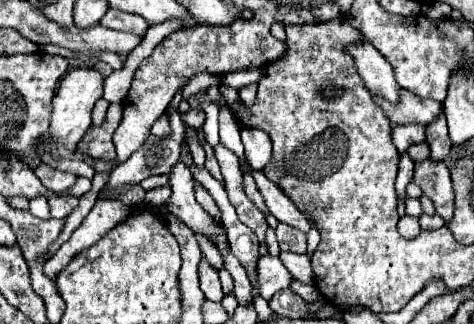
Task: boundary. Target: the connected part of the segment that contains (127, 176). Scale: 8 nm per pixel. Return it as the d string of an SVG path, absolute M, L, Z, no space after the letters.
M168 108L168 114L170 114L172 132L170 132L166 138L160 138L160 136L150 134L148 140L146 140L124 164L118 164L118 166L112 170L112 174L110 174L110 178L108 178L108 184L102 188L102 196L108 198L114 190L124 188L124 186L140 184L144 178L154 176L154 174L170 174L172 166L174 166L174 164L178 162L178 158L180 158L180 148L182 148L182 142L184 142L184 132L186 132L186 128L184 128L184 122L182 122L182 118L180 118L178 112L174 112L174 110Z

